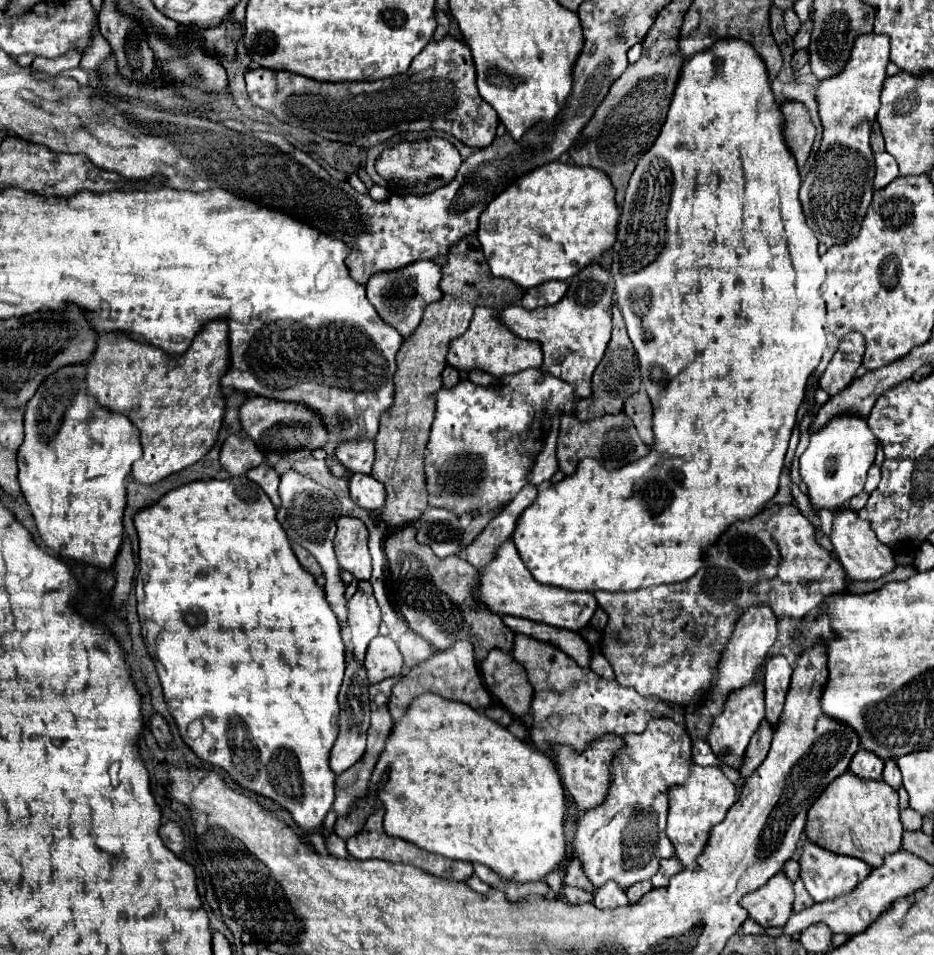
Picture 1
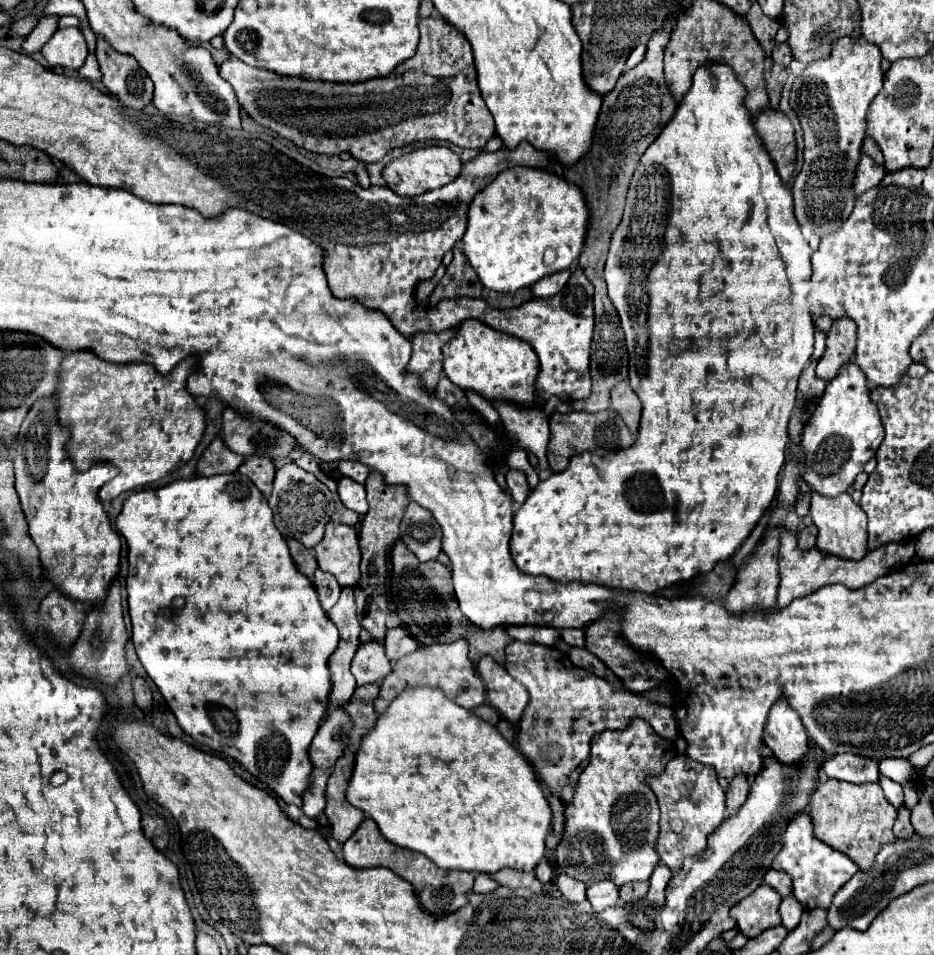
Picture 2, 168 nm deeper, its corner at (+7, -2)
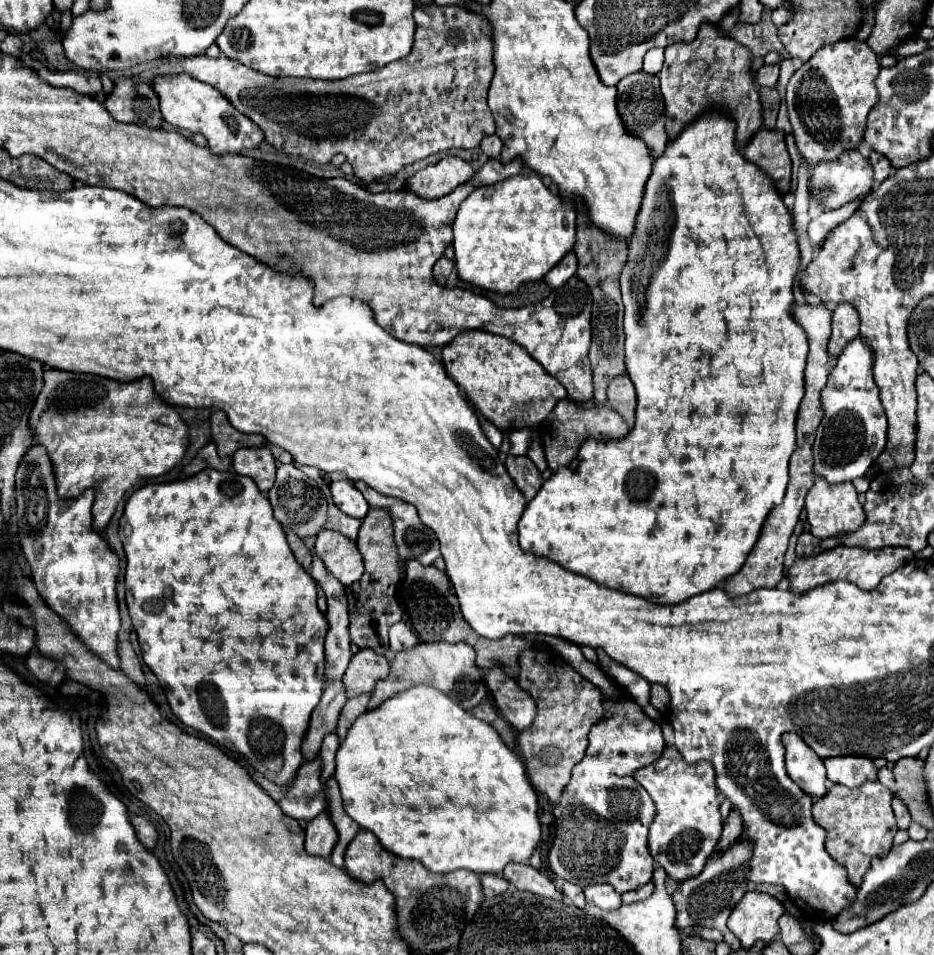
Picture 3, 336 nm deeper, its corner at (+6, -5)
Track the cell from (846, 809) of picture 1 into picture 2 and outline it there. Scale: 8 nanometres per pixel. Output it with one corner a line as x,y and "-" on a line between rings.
827,779
819,783
815,793
811,795
807,815
813,823
813,835
829,847
851,857
851,861
857,863
861,871
871,869
875,855
885,843
895,841
891,827
897,817
897,809
883,797
883,789
879,787
879,783
847,785
843,781

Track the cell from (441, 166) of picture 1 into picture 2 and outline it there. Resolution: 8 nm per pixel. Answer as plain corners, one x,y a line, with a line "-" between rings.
431,145
431,147
423,147
417,151
411,151
395,161
391,161
385,169
383,169
383,179
387,181
387,187
393,189
397,195
421,195
425,191
443,187
451,181
457,179
461,171
461,161
457,157
457,153
453,153
449,147
439,147
439,145

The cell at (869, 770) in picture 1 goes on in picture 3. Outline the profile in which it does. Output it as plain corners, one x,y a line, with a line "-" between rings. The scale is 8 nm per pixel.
838,756
826,758
824,766
828,770
828,780
834,784
844,784
848,788
862,786
866,780
876,780
876,766
870,758
862,756

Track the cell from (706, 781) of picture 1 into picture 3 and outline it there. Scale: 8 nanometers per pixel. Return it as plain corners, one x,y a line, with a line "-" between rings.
666,746
662,752
662,762
654,762
634,772
638,784
642,784
654,800
656,814
648,834
648,848
658,866
678,882
684,882
692,876
698,876
714,852
720,832
720,792
714,784
714,768
708,762
686,764
680,758
680,752
674,746

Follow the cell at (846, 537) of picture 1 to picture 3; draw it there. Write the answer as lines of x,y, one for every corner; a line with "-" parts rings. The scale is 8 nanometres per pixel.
816,476
814,486
810,488
806,496
806,520
810,524
810,532
816,538
824,540
830,536
838,536
842,532
858,530
864,524
866,516
864,516
864,510
858,502
858,494
852,484
828,484
820,476

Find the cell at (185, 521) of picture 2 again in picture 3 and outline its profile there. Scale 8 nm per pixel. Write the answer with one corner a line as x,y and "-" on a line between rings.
204,470
186,480
166,482
166,484
146,484
138,488
126,502
124,516
120,518
120,538
126,554
126,604
130,610
130,618
134,630
138,634
138,642
142,648
142,658
146,666
156,674
160,686
166,690
166,698
172,706
172,712
190,728
206,734
226,750
246,758
250,766
262,772
268,780
278,786
290,786
296,770
302,764
300,742
308,730
308,720
316,704
320,702
324,688
324,636
328,630
328,622
324,614
320,614
316,606
316,582
314,578
300,568
296,562
286,534
280,522
272,514
272,506
268,498
256,488
252,478
240,476
234,470

